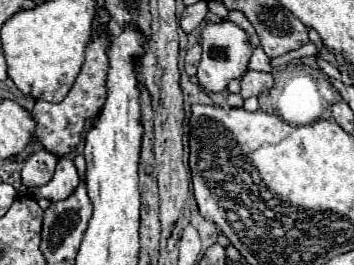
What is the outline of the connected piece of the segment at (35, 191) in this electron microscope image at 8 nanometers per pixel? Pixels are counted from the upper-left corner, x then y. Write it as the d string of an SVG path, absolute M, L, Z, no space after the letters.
M59 159L53 179L43 187L31 187L29 195L33 199L59 201L59 199L67 199L77 189L79 183L81 183L81 177L75 169L75 163L71 159Z

